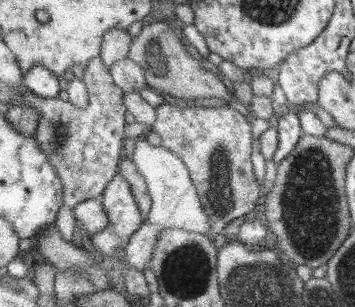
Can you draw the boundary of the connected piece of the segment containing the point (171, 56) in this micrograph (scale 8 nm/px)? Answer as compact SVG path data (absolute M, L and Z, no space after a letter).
M152 23L143 27L138 37L132 38L128 57L137 63L144 72L148 87L164 92L182 100L218 98L240 107L226 85L212 72L204 68L204 64L183 42L179 40L166 23Z

